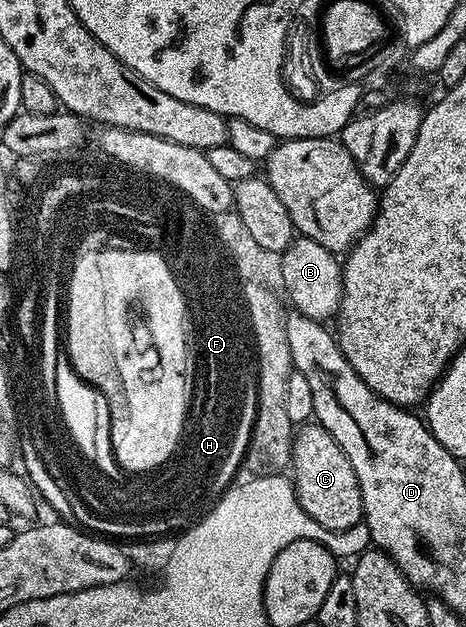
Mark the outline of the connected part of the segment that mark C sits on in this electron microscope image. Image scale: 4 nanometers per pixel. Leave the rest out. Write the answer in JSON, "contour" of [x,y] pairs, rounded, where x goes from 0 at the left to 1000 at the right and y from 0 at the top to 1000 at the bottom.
{"contour":[[[665,673],[635,691],[629,705],[629,737],[624,742],[629,780],[637,783],[637,797],[702,845],[742,848],[753,839],[777,834],[779,788],[770,781],[770,762],[762,762],[762,748],[745,737],[745,724],[702,692],[702,686],[678,673]]]}

